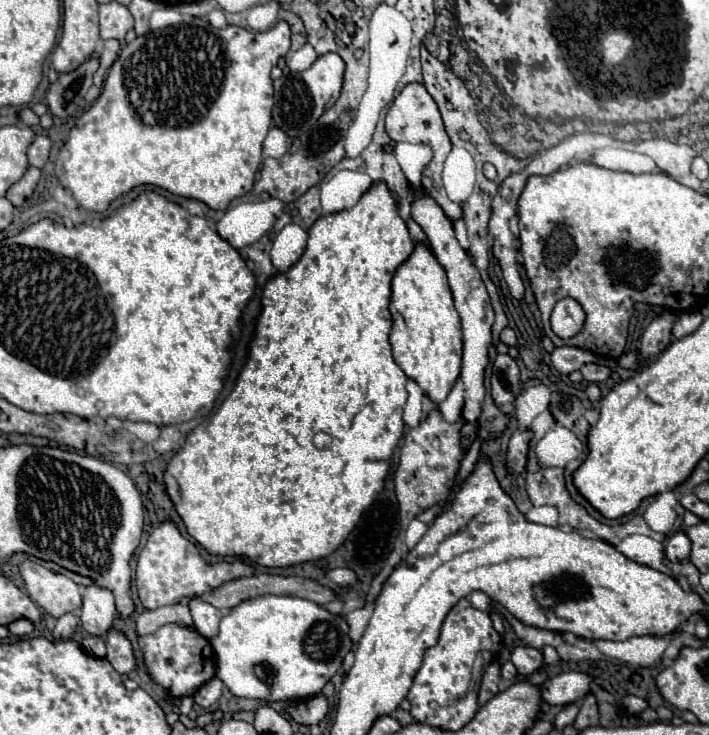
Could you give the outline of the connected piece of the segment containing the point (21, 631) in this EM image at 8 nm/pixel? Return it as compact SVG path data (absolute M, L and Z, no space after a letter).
M17 619L9 625L9 631L15 635L29 635L33 631L33 623L29 619Z

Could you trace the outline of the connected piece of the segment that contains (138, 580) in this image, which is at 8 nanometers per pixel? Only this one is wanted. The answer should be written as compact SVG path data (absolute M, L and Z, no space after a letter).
M161 521L153 533L149 535L145 547L141 549L137 557L135 567L135 585L139 591L139 599L145 609L159 609L163 605L175 605L181 599L195 597L209 593L229 581L235 581L239 577L253 575L253 567L243 563L241 559L235 561L219 561L219 563L207 563L197 545L181 535L177 523L173 521Z

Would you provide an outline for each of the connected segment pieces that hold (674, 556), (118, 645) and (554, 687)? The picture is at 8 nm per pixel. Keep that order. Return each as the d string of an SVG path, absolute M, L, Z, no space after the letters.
M683 531L673 533L667 541L665 541L665 555L669 561L679 563L685 561L689 557L691 551L691 539L687 539L687 535Z
M115 627L107 631L107 659L111 661L115 671L121 675L129 675L131 671L137 669L131 641Z
M559 673L551 679L547 679L541 687L541 699L549 705L569 705L575 703L577 697L583 697L589 693L591 675L585 673Z

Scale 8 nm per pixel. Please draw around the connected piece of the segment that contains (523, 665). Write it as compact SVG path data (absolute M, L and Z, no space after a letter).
M519 645L511 653L511 661L517 667L517 673L531 675L535 669L539 669L543 665L543 653L539 649L535 649L535 647Z

